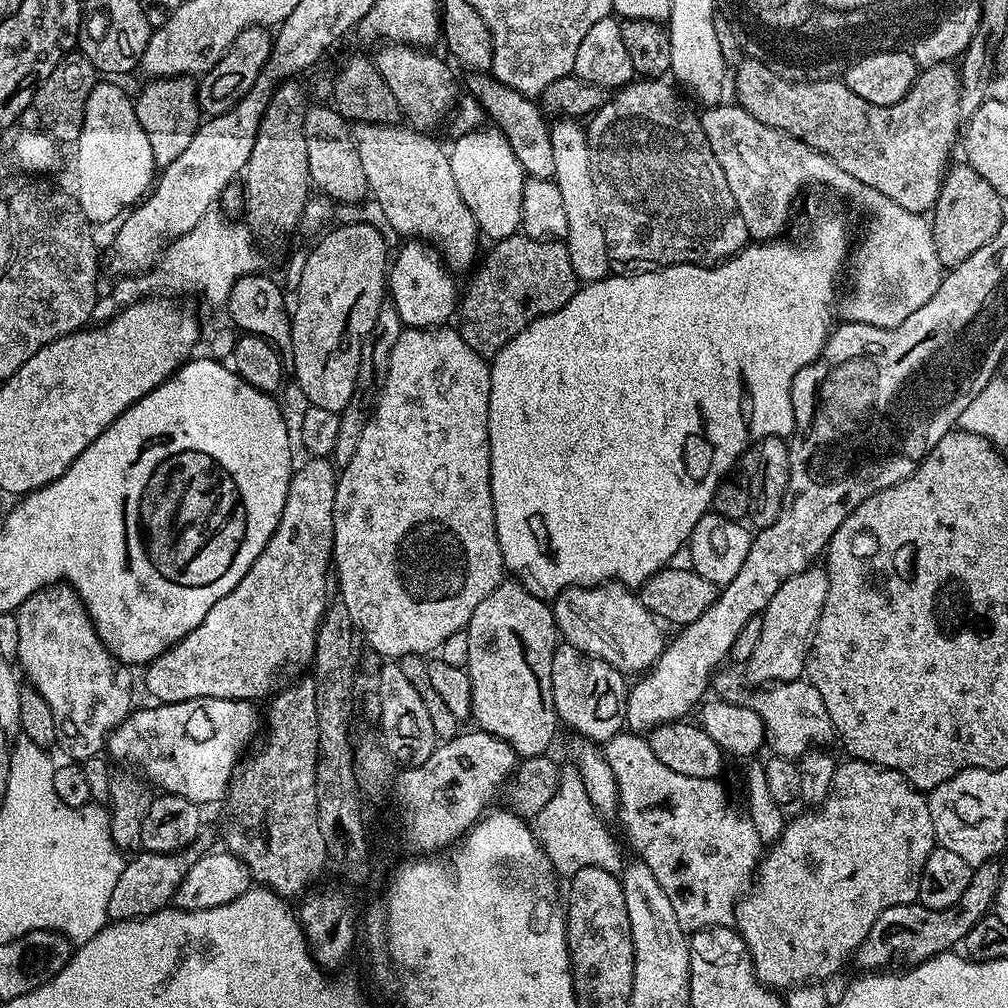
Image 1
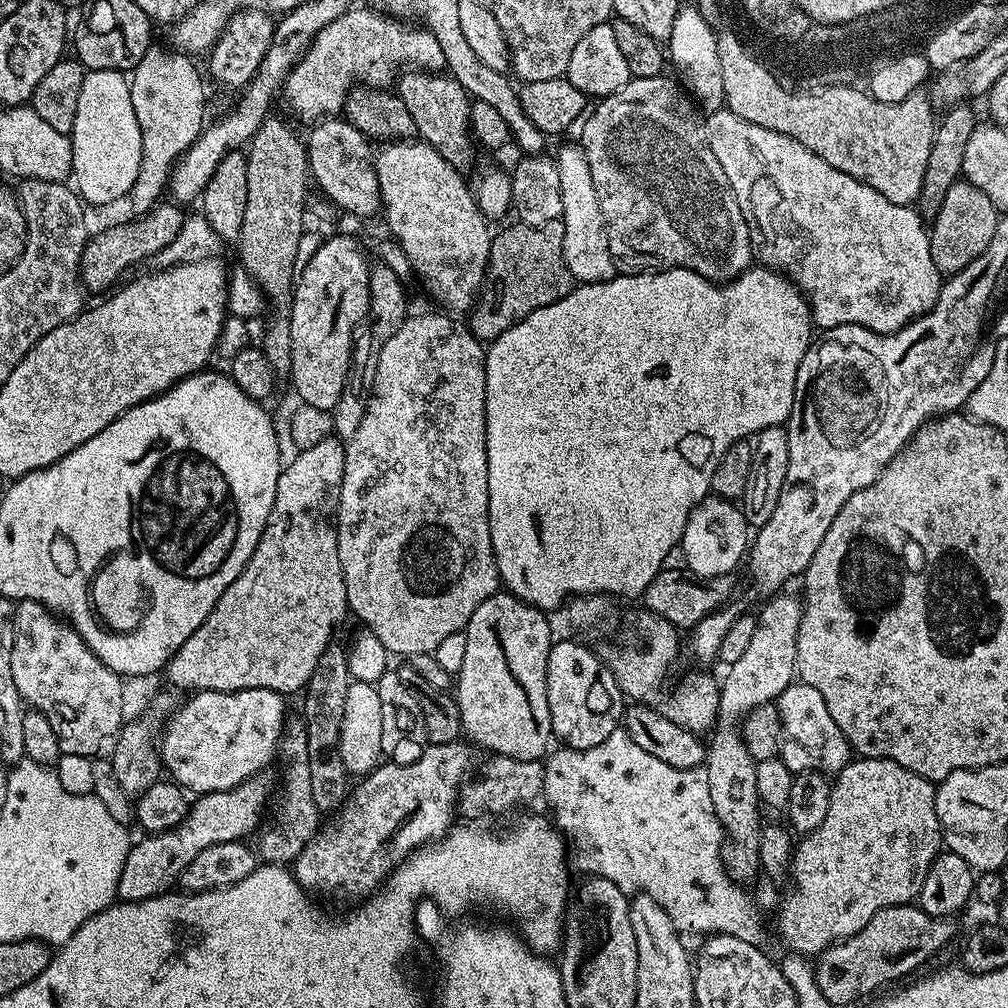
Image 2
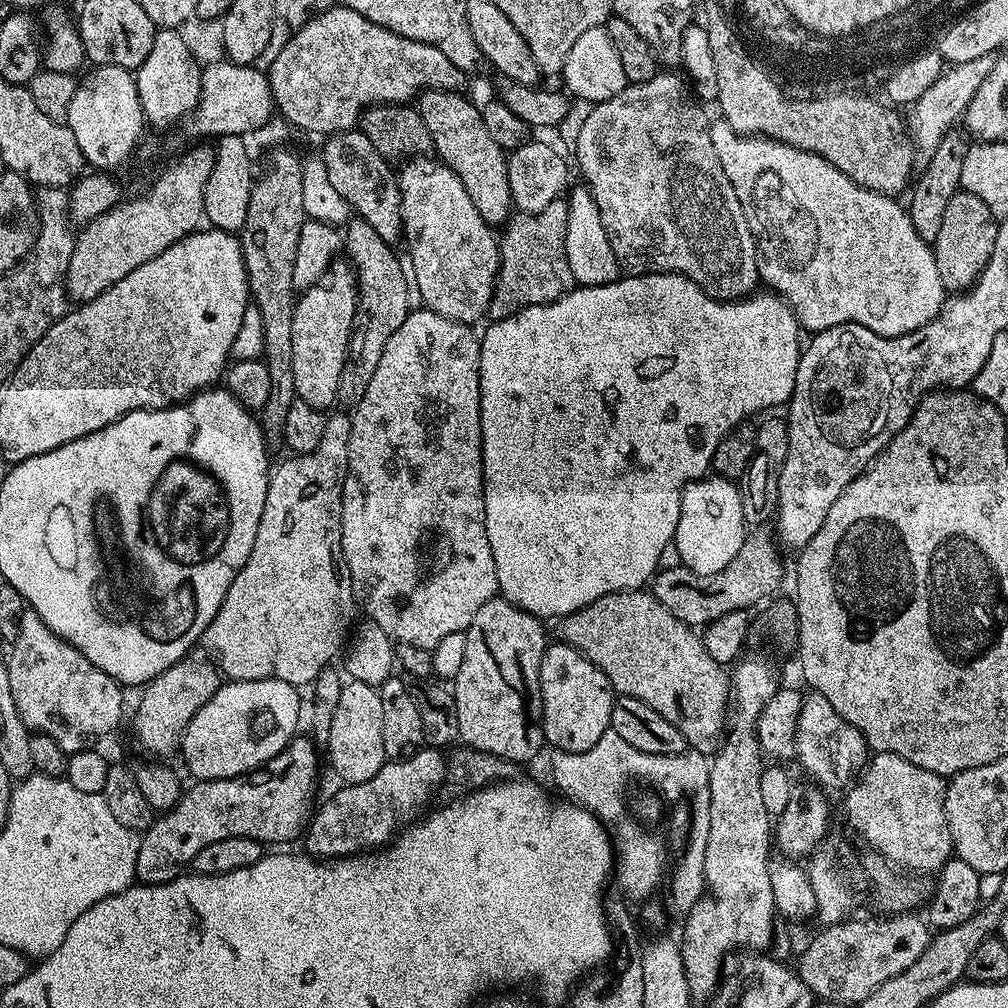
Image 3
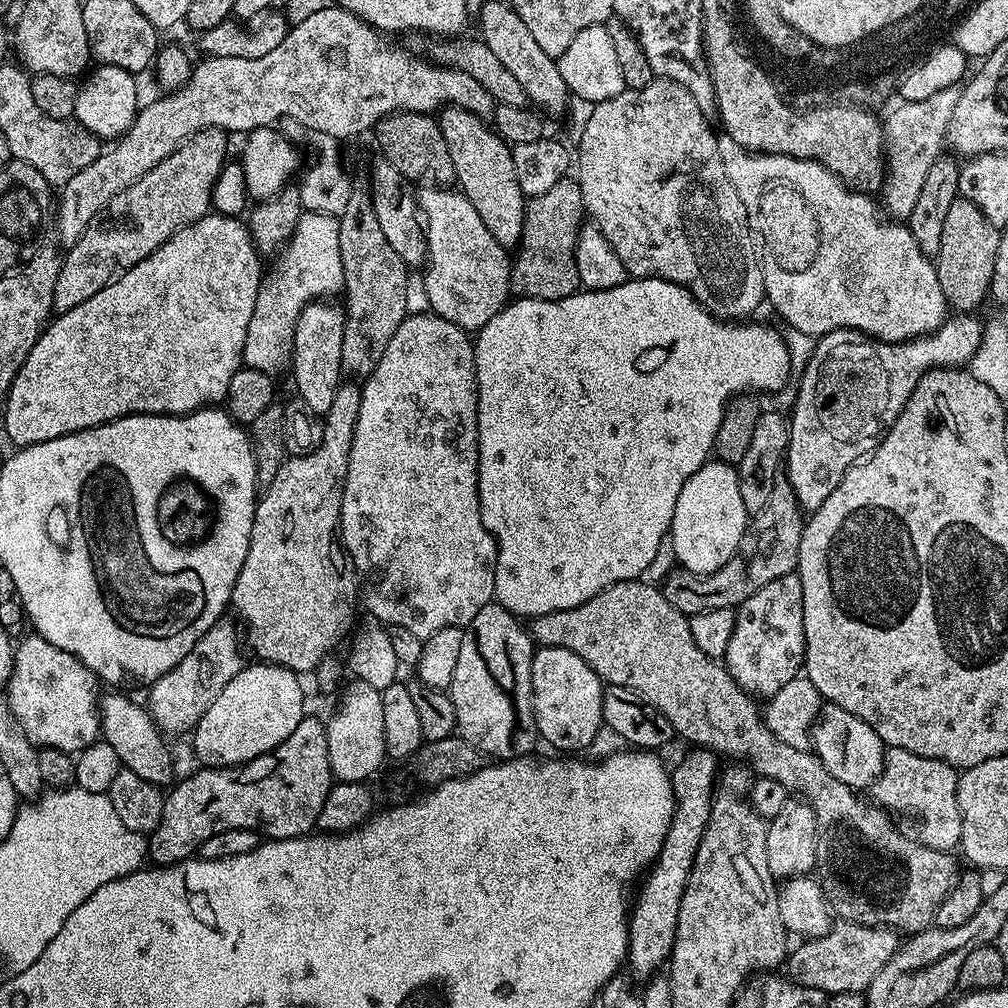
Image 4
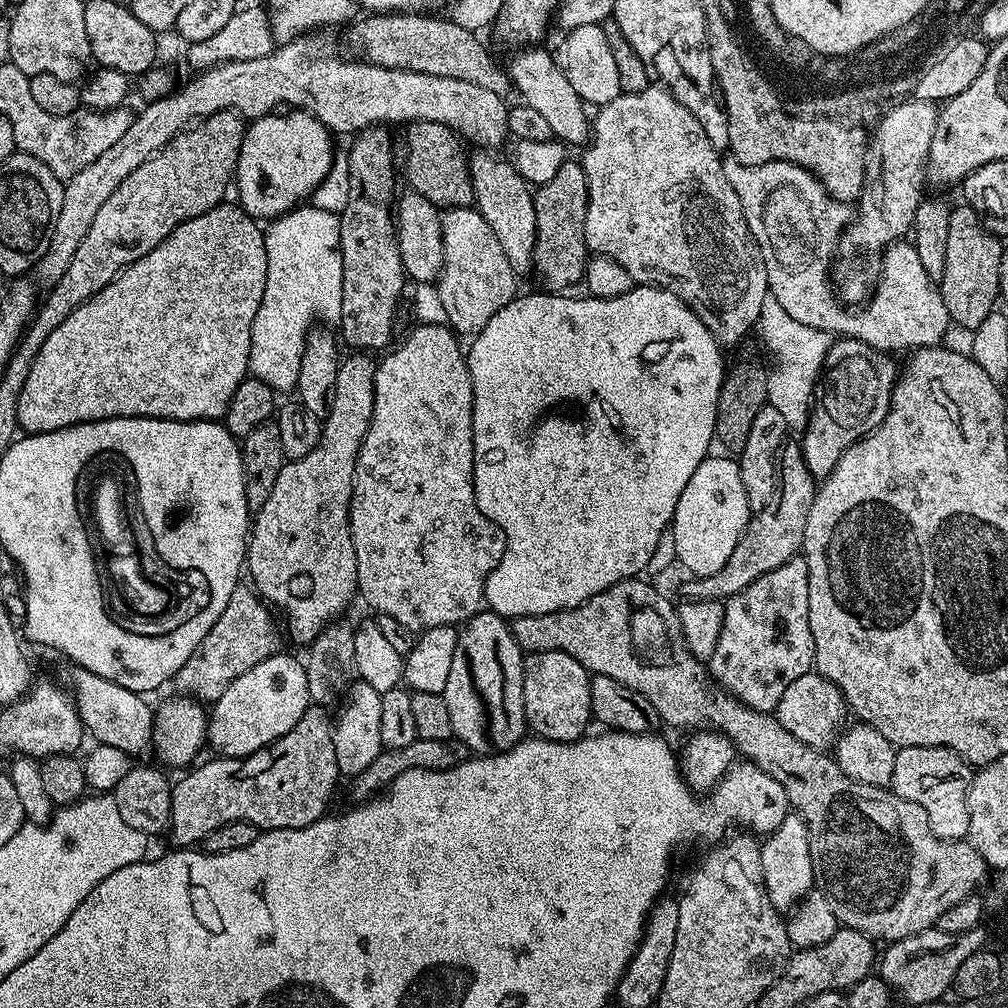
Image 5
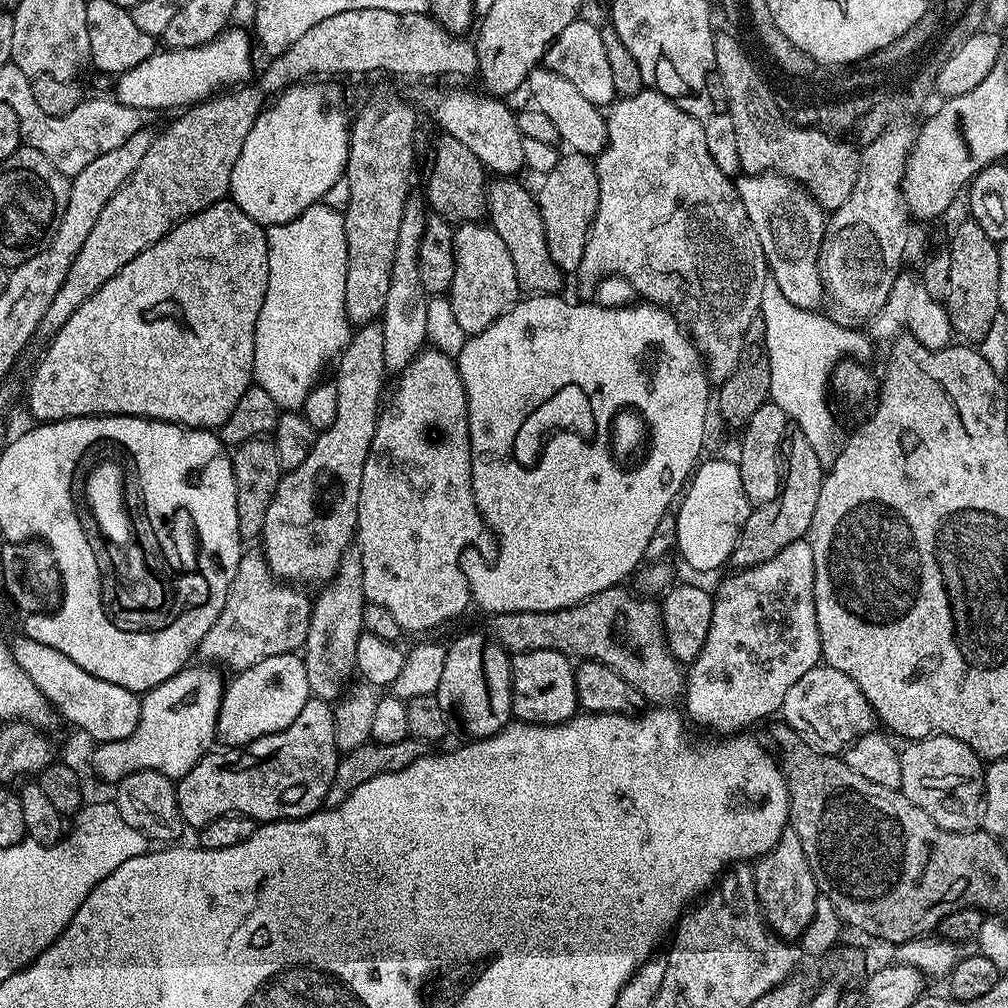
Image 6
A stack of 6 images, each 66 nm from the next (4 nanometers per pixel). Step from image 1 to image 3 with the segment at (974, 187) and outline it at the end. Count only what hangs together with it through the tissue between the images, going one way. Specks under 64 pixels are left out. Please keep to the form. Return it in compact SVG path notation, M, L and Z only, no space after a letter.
M963 190L950 198L942 217L942 227L938 230L938 238L930 244L934 262L938 266L938 278L942 278L945 293L959 294L976 283L990 262L990 254L994 254L997 227L998 222L990 210L986 210L986 202L982 202L982 198L974 198L974 194Z

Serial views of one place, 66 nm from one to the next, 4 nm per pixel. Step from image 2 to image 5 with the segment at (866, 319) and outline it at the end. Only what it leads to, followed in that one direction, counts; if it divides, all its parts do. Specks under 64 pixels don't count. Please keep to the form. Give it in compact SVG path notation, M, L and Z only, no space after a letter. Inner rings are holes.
M730 154L723 157L723 162L726 182L734 186L734 194L738 194L738 202L742 202L742 214L746 214L750 234L764 257L769 293L781 304L782 310L786 310L790 318L802 322L802 326L814 326L814 330L839 334L844 338L851 337L853 332L852 320L848 317L849 309L841 303L834 291L830 269L840 235L853 219L853 209L833 198L817 176L811 176L797 164L775 160L762 166L742 166L742 162L738 162ZM897 242L884 250L880 280L862 311L868 320L884 320L880 324L880 336L884 339L883 347L892 354L903 348L937 347L950 329L946 302L942 302L939 287L926 274L911 242Z

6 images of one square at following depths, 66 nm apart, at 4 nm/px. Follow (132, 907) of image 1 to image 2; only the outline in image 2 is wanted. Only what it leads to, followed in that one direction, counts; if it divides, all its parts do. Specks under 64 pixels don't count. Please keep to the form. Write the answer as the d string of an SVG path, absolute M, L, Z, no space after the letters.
M264 778L243 780L230 790L197 795L191 801L188 817L181 824L165 832L145 835L145 840L137 839L128 852L122 878L118 880L117 897L127 902L160 896L179 881L180 872L186 870L186 866L190 866L190 862L194 862L194 858L198 858L206 846L218 846L218 842L243 841L248 838L244 836L252 831L255 833L261 827L264 803L268 800L268 784L260 779Z

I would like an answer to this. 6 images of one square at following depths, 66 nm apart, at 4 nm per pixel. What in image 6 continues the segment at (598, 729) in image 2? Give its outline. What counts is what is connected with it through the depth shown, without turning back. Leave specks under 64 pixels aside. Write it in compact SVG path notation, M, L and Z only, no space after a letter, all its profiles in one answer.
M530 650L512 656L512 715L525 724L562 724L577 715L573 661L554 650Z

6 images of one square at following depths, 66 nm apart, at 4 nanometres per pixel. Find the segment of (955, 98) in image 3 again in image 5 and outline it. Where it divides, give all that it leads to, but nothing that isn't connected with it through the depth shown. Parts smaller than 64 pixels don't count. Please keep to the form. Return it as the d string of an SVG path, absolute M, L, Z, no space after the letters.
M909 98L884 113L868 141L866 174L858 201L858 215L845 228L836 244L830 279L834 291L845 305L863 305L876 291L884 250L907 237L912 231L914 214L918 210L920 176L925 175L930 142L938 108L933 101Z

